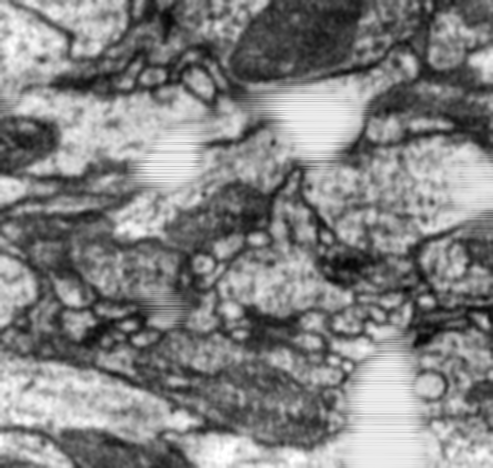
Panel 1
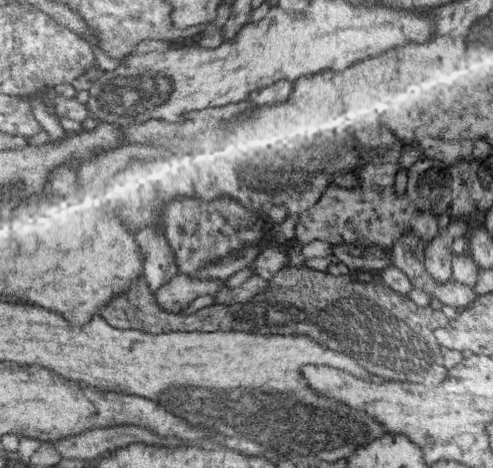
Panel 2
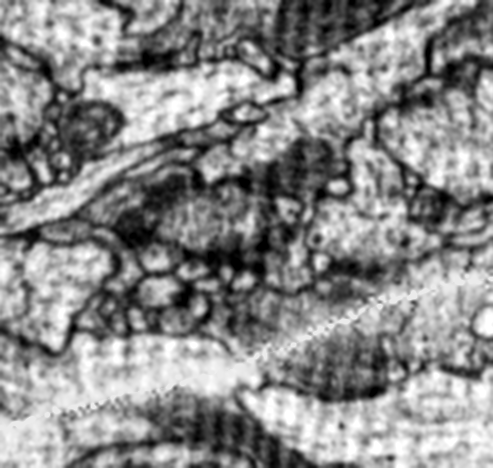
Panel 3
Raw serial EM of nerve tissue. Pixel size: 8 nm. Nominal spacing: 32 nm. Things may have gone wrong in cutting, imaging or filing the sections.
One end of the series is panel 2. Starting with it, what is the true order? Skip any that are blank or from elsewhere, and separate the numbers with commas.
2, 1, 3

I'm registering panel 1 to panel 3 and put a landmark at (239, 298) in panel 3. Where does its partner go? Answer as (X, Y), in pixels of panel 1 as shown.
(149, 338)

